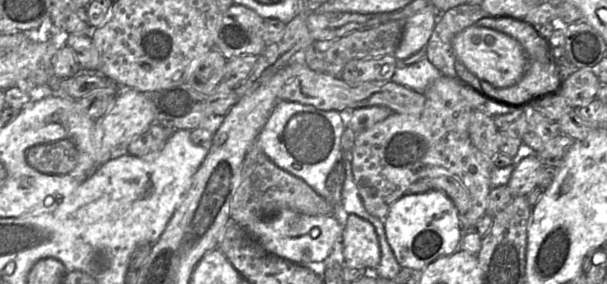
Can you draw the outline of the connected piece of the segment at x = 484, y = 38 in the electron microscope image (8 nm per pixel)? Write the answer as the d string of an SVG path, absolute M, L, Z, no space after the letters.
M472 25L458 33L452 42L457 61L461 62L480 81L490 83L494 87L509 87L523 77L527 60L522 46L507 34Z

